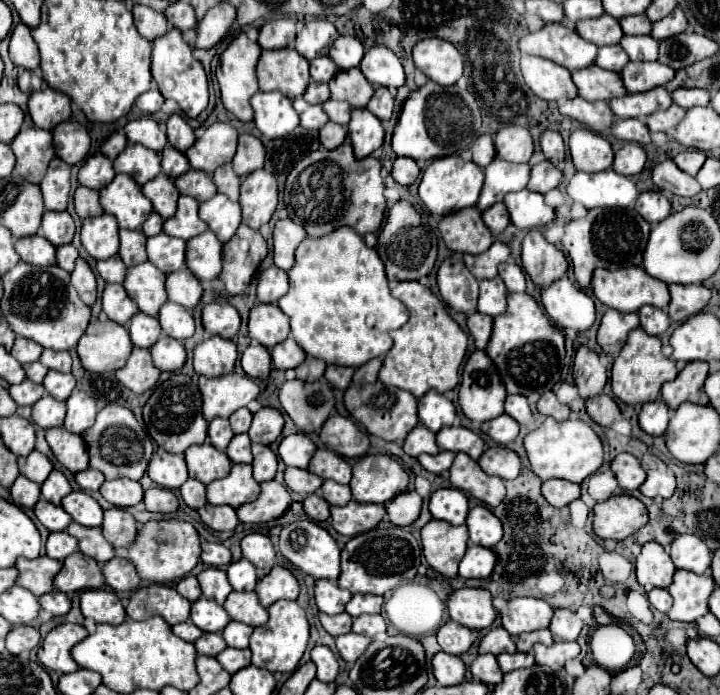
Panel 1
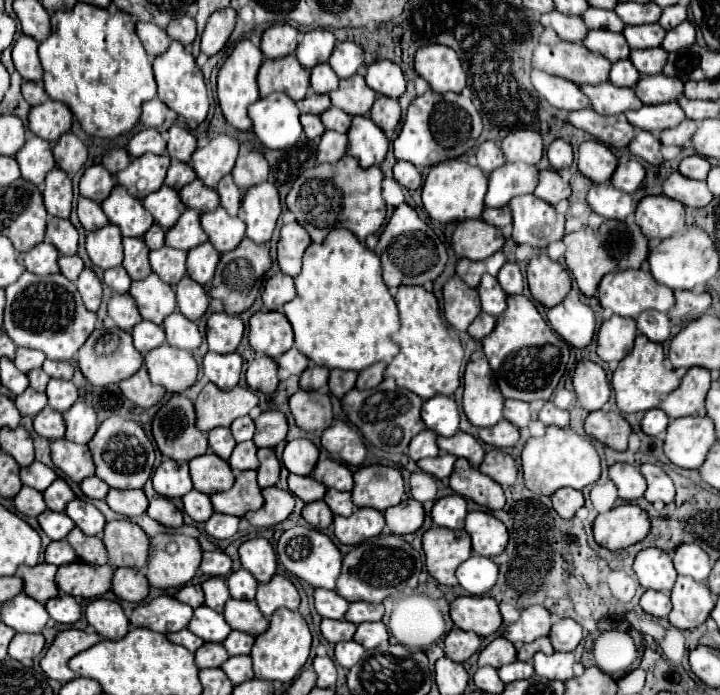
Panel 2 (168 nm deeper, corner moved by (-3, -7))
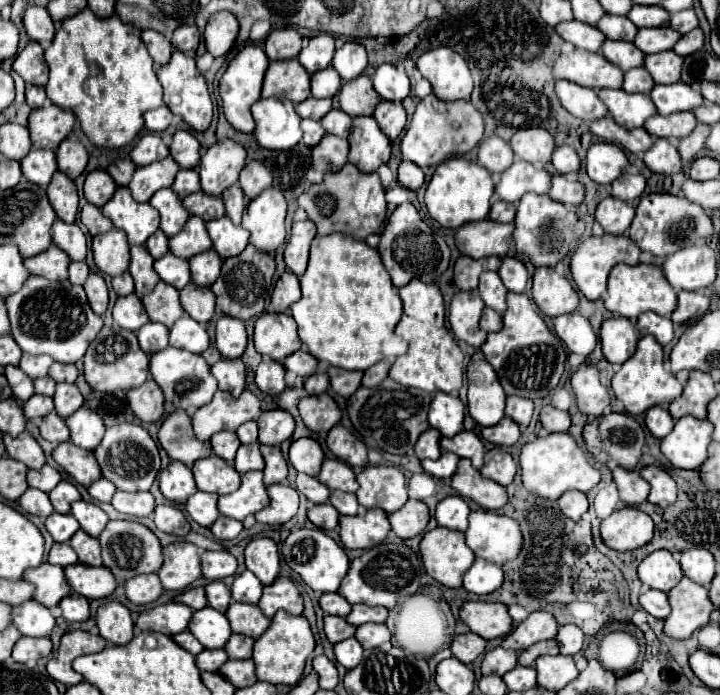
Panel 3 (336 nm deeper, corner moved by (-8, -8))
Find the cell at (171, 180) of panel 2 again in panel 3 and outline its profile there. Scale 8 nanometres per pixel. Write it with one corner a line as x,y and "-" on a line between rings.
179,169
177,177
175,177
175,183
171,185
171,189
183,199
195,191
199,191
199,173
197,169

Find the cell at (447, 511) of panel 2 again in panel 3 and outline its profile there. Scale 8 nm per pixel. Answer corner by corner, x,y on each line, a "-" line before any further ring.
455,495
455,497
445,497
443,501
439,501
437,511
435,511
435,519
439,525
449,527
449,529
457,529
457,531
465,531
467,529
467,517
469,517
469,503

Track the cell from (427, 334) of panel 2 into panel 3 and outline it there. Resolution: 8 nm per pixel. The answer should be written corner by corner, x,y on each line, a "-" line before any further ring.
411,281
399,289
403,301
403,317
395,329
409,343
409,351
395,359
389,377
403,387
417,387
427,393
451,393
463,385
463,351
445,327
445,303
437,285

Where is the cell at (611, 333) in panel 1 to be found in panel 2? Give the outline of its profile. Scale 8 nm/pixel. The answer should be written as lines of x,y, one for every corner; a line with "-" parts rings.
610,316
598,330
598,356
604,362
620,362
632,352
636,336
638,328
632,318

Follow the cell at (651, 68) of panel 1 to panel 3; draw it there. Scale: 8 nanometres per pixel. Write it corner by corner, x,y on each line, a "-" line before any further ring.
683,81
671,83
671,85
655,85
649,93
653,99
659,115
671,115
677,111
691,111
693,107
699,107
703,103
703,97
699,91
693,91

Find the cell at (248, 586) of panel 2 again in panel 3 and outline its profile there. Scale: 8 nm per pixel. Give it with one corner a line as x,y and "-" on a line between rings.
243,571
241,575
235,575
231,595
235,601
241,603
257,603
261,599
261,589
263,589
261,581
251,571

